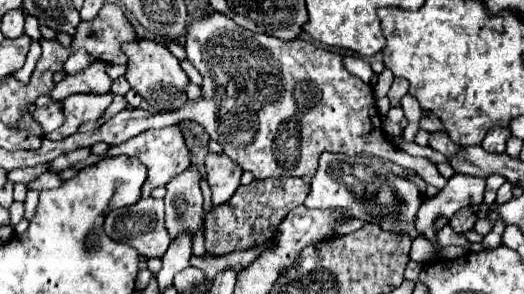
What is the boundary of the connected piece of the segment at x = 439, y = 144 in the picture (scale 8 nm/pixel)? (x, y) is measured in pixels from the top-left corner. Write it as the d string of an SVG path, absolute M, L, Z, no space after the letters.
M432 133L432 137L430 137L430 147L436 149L436 151L440 151L440 153L446 155L446 157L454 157L454 155L458 155L458 153L464 149L464 147L452 143L446 133Z

